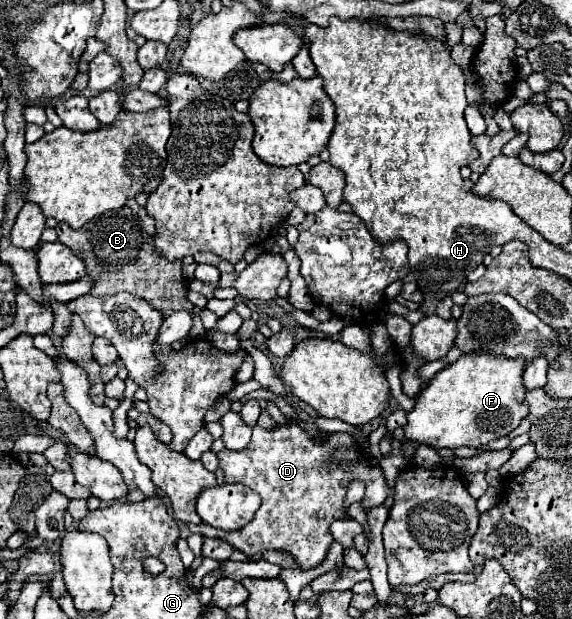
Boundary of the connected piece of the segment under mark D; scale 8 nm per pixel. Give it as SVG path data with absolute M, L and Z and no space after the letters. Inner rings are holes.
M297 422L277 424L271 430L255 424L253 438L247 448L239 452L221 450L217 456L225 482L239 482L255 490L261 496L261 508L247 526L235 532L219 530L205 522L199 526L191 524L189 530L227 540L233 548L247 556L255 556L265 550L287 550L295 556L303 570L315 568L327 556L327 550L333 544L333 536L329 532L331 522L345 516L351 518L345 494L353 480L361 480L365 484L365 498L361 500L361 508L365 512L381 506L389 494L381 466L371 466L369 456L347 432L319 432L319 438L313 438Z

